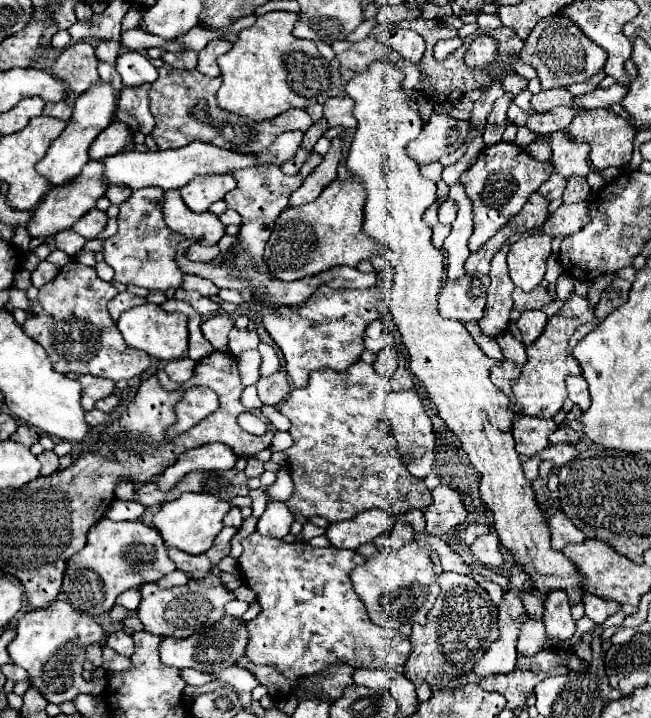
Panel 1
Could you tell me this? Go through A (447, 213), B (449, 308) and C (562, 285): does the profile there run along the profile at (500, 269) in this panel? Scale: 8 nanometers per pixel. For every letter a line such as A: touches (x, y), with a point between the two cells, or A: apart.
A: apart
B: touches (485, 298)
C: apart

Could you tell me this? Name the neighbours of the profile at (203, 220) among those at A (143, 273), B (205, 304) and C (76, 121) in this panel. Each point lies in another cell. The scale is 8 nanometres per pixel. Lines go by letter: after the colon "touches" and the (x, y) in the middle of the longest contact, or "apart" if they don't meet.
A: touches (165, 222)
B: apart
C: apart

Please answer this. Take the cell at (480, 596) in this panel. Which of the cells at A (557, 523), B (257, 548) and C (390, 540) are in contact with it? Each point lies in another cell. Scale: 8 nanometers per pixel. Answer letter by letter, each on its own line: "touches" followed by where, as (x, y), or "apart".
A: apart
B: touches (411, 650)
C: apart

